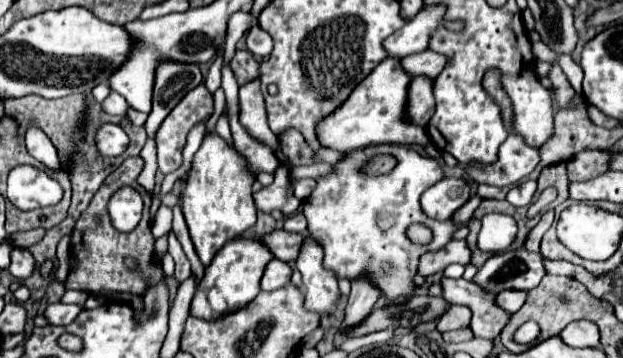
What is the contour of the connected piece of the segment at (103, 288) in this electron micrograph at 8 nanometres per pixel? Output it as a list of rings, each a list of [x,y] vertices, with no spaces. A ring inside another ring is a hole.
[[[128,158],[124,160],[100,186],[100,189],[92,198],[92,206],[82,212],[82,216],[78,218],[72,234],[70,234],[70,254],[76,260],[76,266],[72,266],[72,272],[68,274],[68,280],[64,282],[66,290],[80,290],[80,292],[88,292],[88,294],[96,294],[102,298],[110,298],[110,294],[140,294],[144,292],[144,278],[152,278],[154,282],[160,280],[160,276],[164,276],[160,262],[156,260],[154,254],[154,236],[150,232],[150,206],[153,194],[146,192],[140,188],[136,182],[138,174],[144,168],[144,160],[140,158]],[[124,184],[132,186],[142,195],[144,202],[143,215],[140,224],[136,226],[133,232],[116,232],[116,228],[112,228],[112,222],[108,214],[108,200],[114,192],[118,192]],[[124,256],[134,256],[140,262],[140,270],[138,272],[130,272],[124,266]]]

